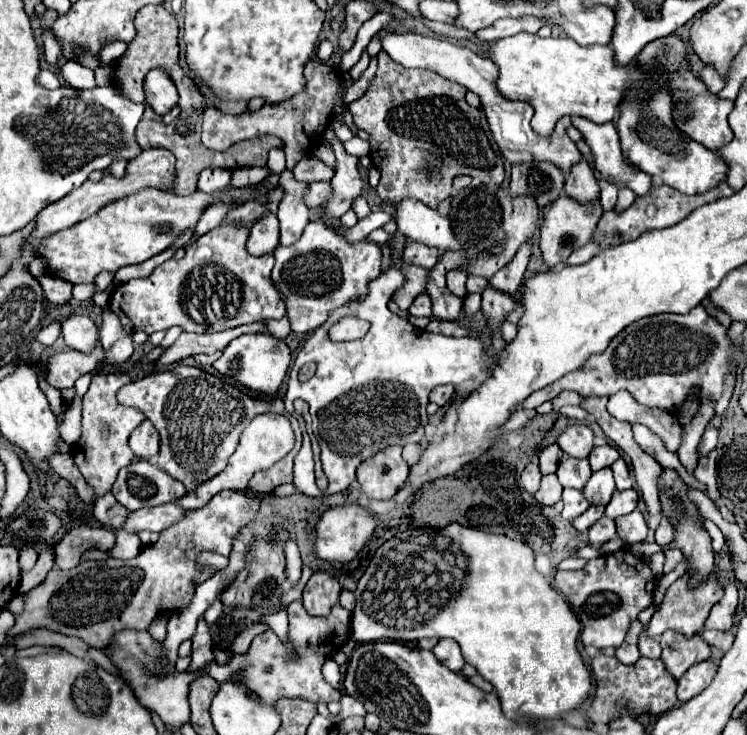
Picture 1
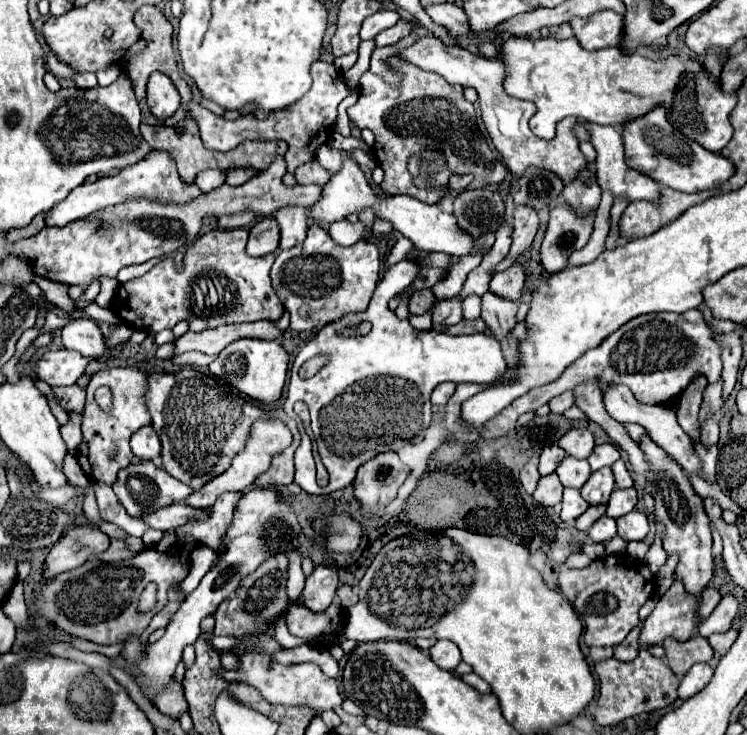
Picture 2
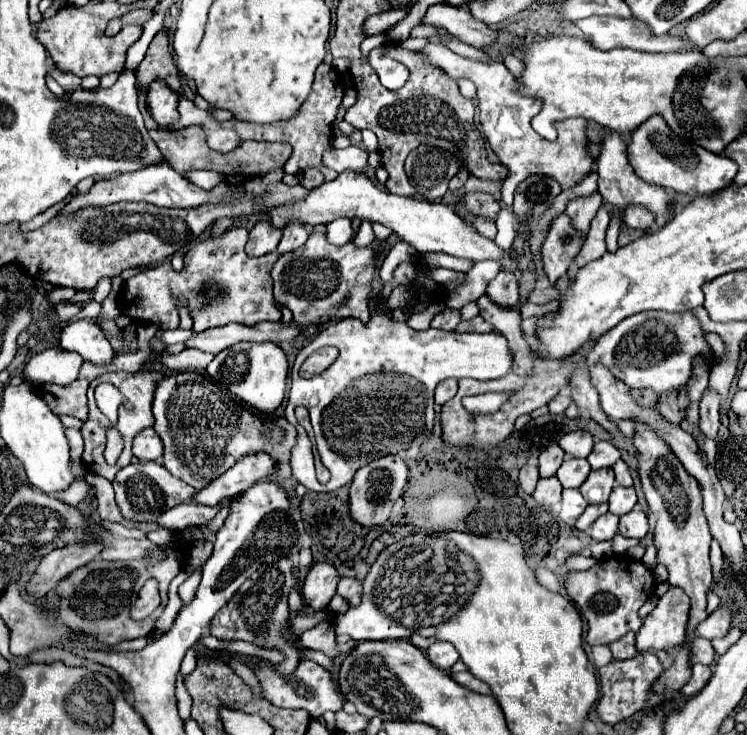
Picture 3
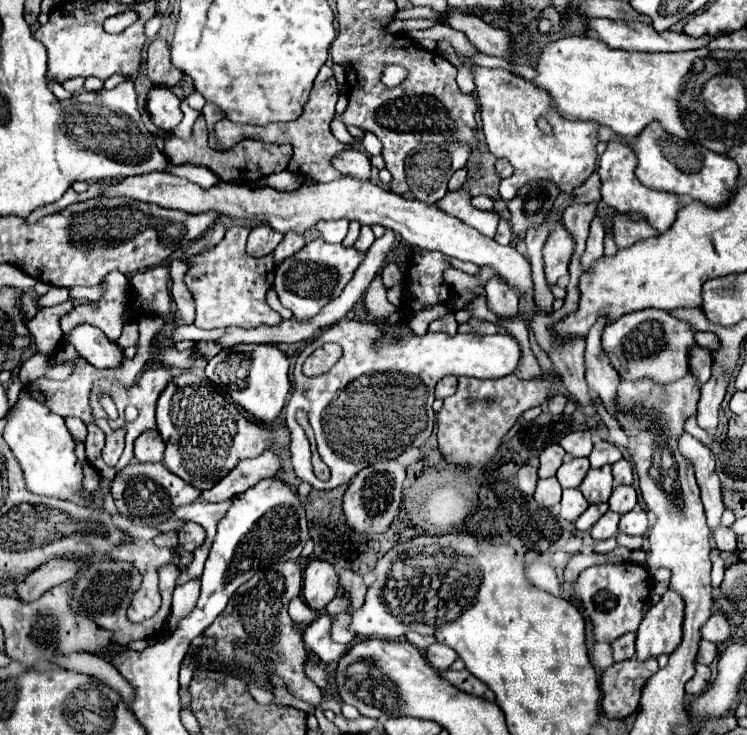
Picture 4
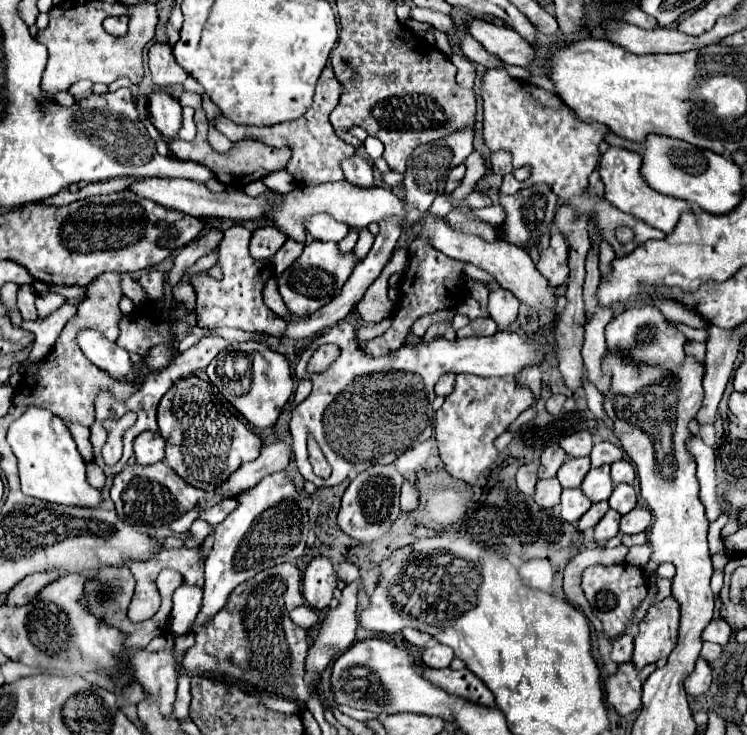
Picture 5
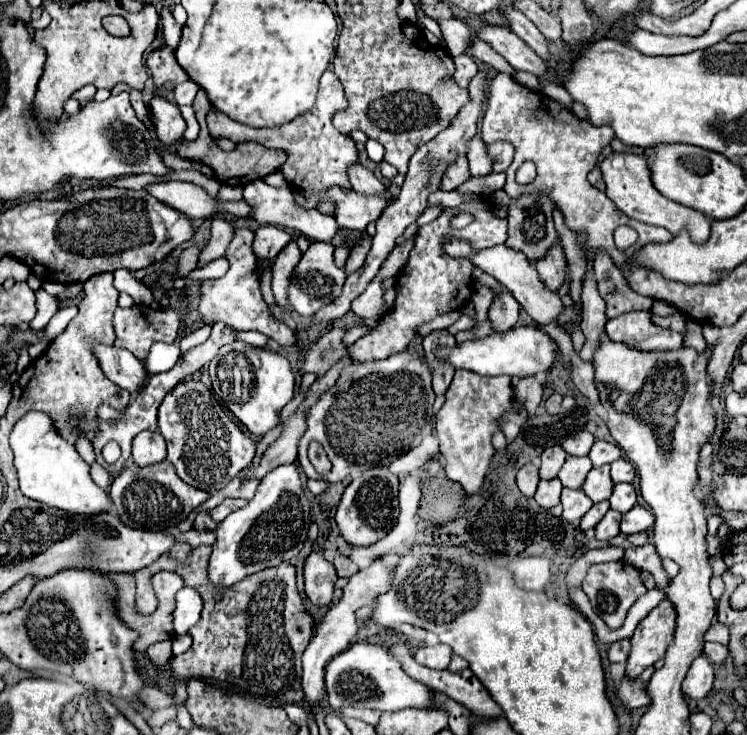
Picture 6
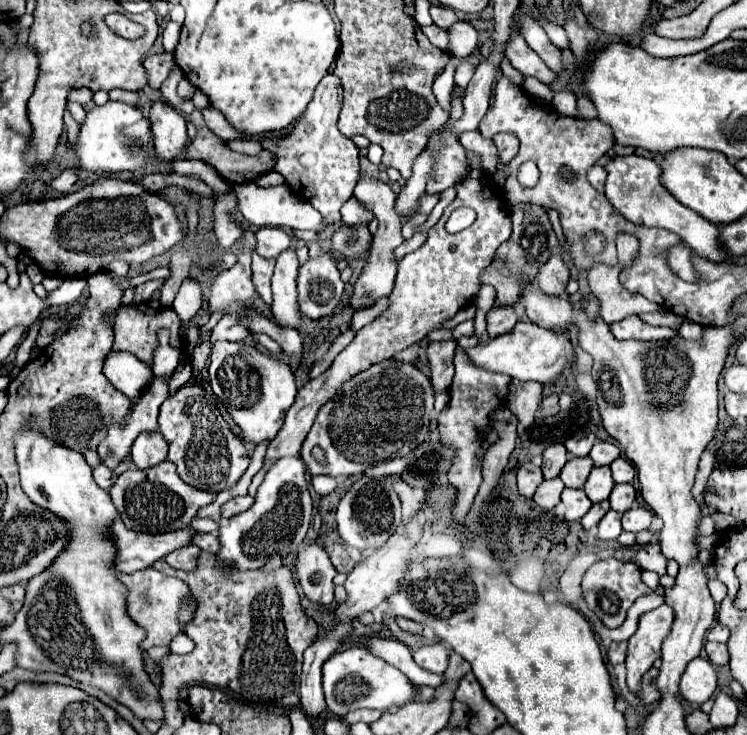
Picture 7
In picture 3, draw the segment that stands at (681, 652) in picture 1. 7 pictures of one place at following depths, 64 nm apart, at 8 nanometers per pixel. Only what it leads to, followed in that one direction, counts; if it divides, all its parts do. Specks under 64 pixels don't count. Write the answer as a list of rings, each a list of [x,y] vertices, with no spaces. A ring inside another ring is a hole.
[[[696,638],[692,642],[692,654],[690,654],[690,664],[702,662],[706,666],[710,666],[714,662],[714,648],[710,644],[710,640],[706,638]]]

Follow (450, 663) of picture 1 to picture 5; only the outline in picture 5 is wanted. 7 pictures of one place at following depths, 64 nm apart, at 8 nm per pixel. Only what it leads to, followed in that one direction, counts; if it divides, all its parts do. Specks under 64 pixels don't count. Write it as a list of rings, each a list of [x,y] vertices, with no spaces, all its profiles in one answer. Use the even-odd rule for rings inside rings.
[[[436,644],[436,646],[424,648],[420,652],[420,662],[428,668],[448,668],[452,658],[454,658],[452,648],[444,646],[444,644]]]

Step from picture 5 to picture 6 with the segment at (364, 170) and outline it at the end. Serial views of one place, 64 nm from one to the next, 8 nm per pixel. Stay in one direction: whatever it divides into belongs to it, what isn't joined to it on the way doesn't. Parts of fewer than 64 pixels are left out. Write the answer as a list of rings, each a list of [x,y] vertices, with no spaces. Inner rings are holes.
[[[360,162],[352,164],[350,170],[348,170],[348,174],[350,174],[352,188],[354,188],[356,192],[360,192],[360,194],[370,194],[370,196],[372,196],[372,194],[384,194],[384,196],[388,196],[388,200],[392,200],[388,188],[386,188],[368,168],[364,168]]]

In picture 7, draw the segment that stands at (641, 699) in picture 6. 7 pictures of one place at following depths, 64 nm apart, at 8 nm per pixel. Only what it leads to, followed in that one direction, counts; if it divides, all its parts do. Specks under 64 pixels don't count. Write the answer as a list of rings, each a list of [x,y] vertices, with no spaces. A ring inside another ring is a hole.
[[[652,668],[652,670],[648,670],[644,674],[644,678],[642,678],[642,694],[638,696],[638,700],[642,704],[652,704],[652,702],[660,700],[660,690],[656,686],[656,678],[658,678],[658,670],[656,668]]]

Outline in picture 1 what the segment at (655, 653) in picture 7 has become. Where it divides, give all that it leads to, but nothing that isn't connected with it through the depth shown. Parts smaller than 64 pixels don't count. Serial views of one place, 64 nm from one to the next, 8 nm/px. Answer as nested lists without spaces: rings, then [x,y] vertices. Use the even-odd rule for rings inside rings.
[[[684,574],[666,590],[662,604],[658,606],[658,612],[654,612],[654,616],[650,618],[650,622],[646,626],[646,634],[650,638],[662,636],[662,632],[666,632],[666,630],[676,630],[676,632],[682,632],[684,636],[698,634],[710,614],[710,608],[724,596],[724,590],[722,590],[722,584],[718,578],[706,578],[698,588],[688,588],[688,580],[690,580],[690,576]]]

